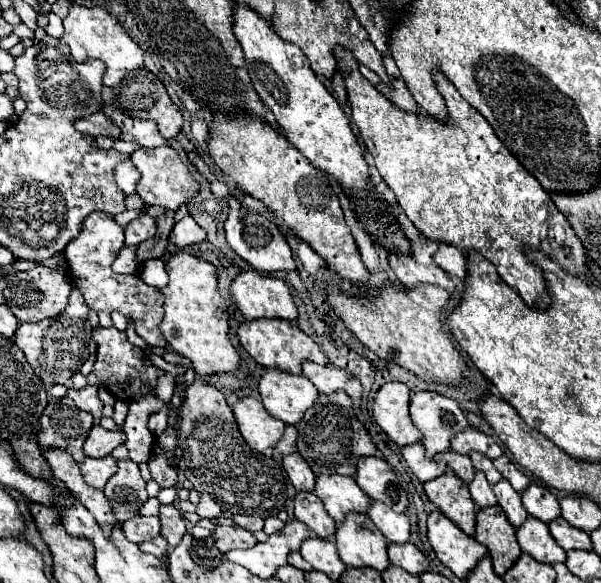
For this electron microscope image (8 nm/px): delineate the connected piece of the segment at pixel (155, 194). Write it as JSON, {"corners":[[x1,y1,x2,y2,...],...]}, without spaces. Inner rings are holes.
{"corners":[[140,147,132,153,132,163,142,173,140,185,136,185,136,193,146,201,146,205,160,205,170,211,178,211,200,191,200,183,192,177,190,169,182,163,180,155,172,147,156,147,156,149]]}

